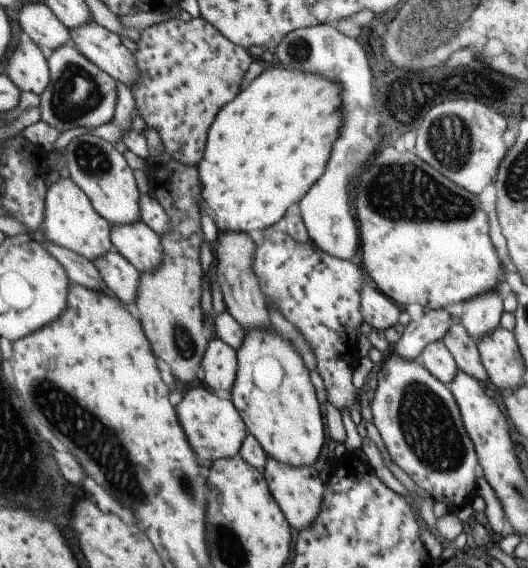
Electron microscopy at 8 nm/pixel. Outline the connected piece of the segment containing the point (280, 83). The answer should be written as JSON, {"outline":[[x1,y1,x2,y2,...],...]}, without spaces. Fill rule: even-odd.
{"outline":[[271,68,270,70,262,72,255,78,250,85,239,93,229,105,225,105,223,110,219,112,218,117,215,119,214,125,210,128,206,153,204,159,200,162,198,169,200,170,200,177,203,181,203,196,204,202,215,212,215,225,221,231,243,231,255,232,255,230,265,230,273,224,277,224,279,220,287,214,289,206,300,203,303,197,310,192,313,185,325,174,325,166,333,154,333,146,337,142,337,138,341,136,341,126,343,126,343,111,342,111,342,94,344,90,341,85,335,81,323,78,321,74,307,72,307,71,292,71,285,68]]}

